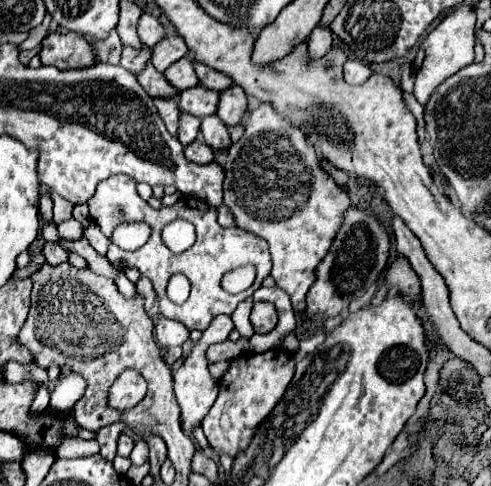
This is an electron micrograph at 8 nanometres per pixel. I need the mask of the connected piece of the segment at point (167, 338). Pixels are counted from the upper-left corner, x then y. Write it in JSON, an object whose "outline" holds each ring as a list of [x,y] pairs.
{"outline":[[[159,316],[157,324],[159,326],[155,326],[155,338],[165,348],[169,348],[169,346],[181,346],[189,338],[189,330],[179,320],[169,320],[165,316]]]}

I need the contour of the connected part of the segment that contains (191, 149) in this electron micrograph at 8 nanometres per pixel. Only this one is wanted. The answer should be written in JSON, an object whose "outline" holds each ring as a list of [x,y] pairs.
{"outline":[[[195,140],[189,146],[185,146],[185,156],[187,156],[187,160],[191,160],[195,164],[213,162],[213,150],[203,140]]]}

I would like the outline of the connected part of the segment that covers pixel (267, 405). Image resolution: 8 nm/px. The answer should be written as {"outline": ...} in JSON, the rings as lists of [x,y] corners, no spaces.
{"outline":[[[279,348],[263,354],[245,354],[231,362],[229,372],[219,382],[219,396],[209,414],[201,422],[203,432],[209,444],[215,448],[215,452],[235,456],[237,452],[249,446],[257,426],[269,416],[269,412],[285,394],[293,378],[293,372],[295,372],[293,356]]]}

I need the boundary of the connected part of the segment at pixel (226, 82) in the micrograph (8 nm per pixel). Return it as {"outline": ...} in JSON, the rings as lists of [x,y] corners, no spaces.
{"outline":[[[193,60],[193,66],[195,66],[195,72],[197,72],[199,84],[209,88],[209,90],[221,92],[221,90],[225,90],[225,88],[229,88],[233,84],[233,80],[229,76],[225,76],[223,72],[217,72],[217,70],[213,70],[213,68],[197,62],[197,60]]]}

